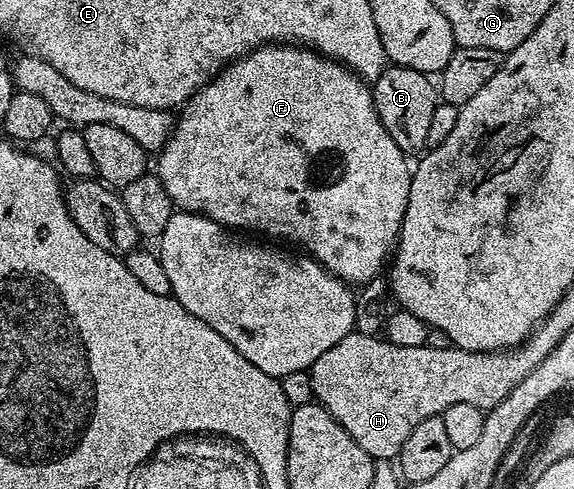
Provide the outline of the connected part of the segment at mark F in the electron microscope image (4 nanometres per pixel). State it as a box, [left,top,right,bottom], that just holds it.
[157,43,412,287]

